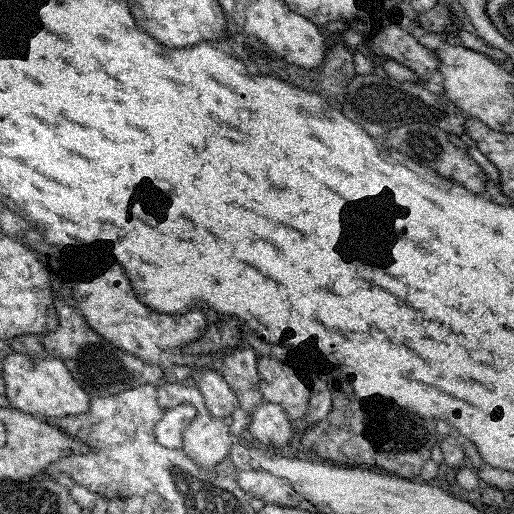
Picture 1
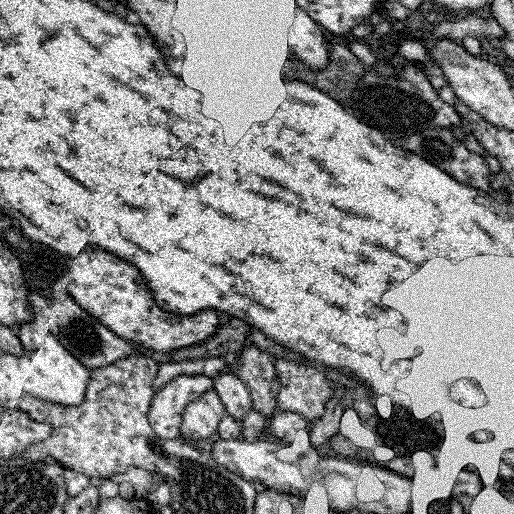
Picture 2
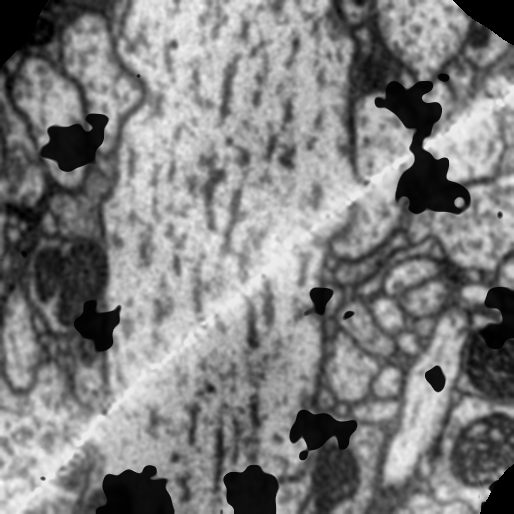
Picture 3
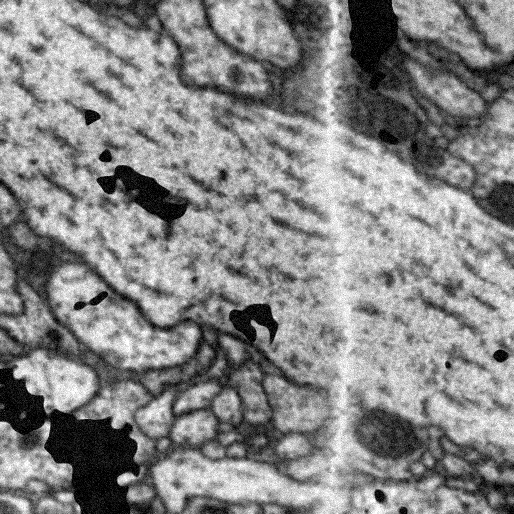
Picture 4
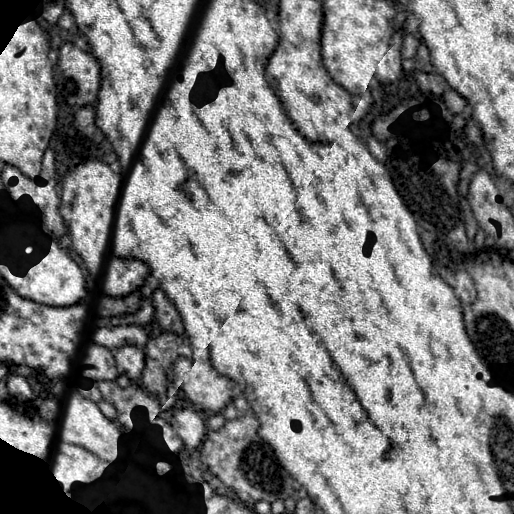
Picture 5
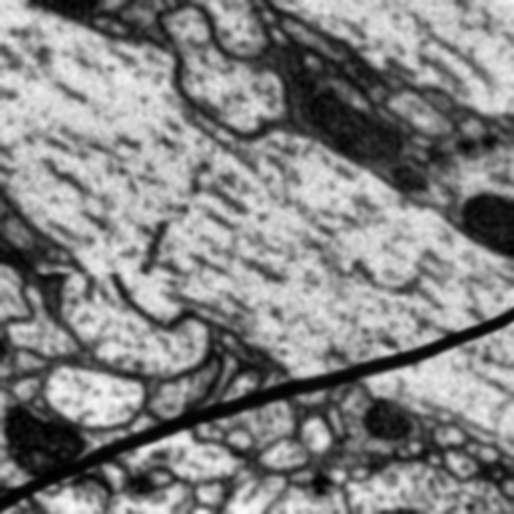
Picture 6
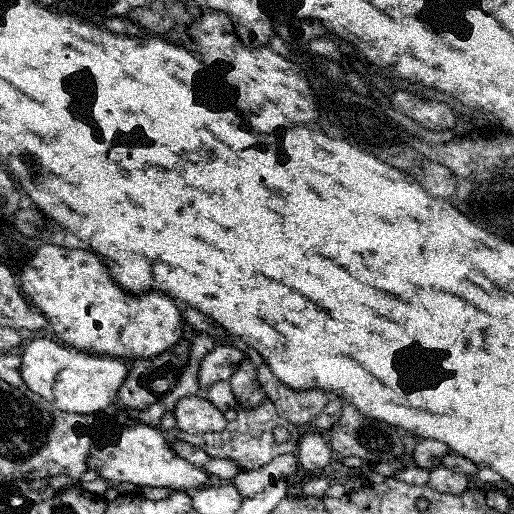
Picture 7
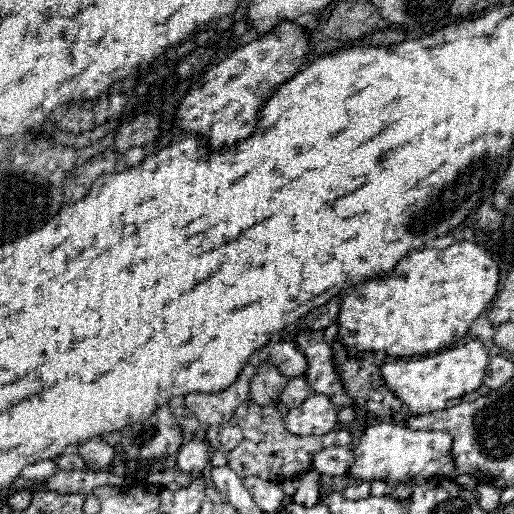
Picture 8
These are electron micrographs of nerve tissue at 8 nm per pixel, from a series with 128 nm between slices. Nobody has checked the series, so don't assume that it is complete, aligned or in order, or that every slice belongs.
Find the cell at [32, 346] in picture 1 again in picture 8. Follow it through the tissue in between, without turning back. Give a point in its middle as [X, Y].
[509, 336]

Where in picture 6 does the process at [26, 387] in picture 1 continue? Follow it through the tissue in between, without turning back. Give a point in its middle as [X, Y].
[94, 399]

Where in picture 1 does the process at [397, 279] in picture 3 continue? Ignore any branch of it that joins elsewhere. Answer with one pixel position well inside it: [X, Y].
[169, 431]

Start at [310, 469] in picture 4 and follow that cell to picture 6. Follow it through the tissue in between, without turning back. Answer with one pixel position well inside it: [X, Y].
[288, 455]

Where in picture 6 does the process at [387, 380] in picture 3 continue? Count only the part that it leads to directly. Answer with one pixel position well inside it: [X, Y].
[315, 433]

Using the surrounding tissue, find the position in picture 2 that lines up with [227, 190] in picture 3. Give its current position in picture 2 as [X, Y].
[229, 186]

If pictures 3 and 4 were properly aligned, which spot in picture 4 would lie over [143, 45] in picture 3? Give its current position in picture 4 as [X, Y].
[145, 54]

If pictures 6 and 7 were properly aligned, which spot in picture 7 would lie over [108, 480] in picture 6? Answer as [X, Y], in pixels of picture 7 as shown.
[99, 494]

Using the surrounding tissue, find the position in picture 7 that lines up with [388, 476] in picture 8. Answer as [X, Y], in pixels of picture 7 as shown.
[125, 476]

